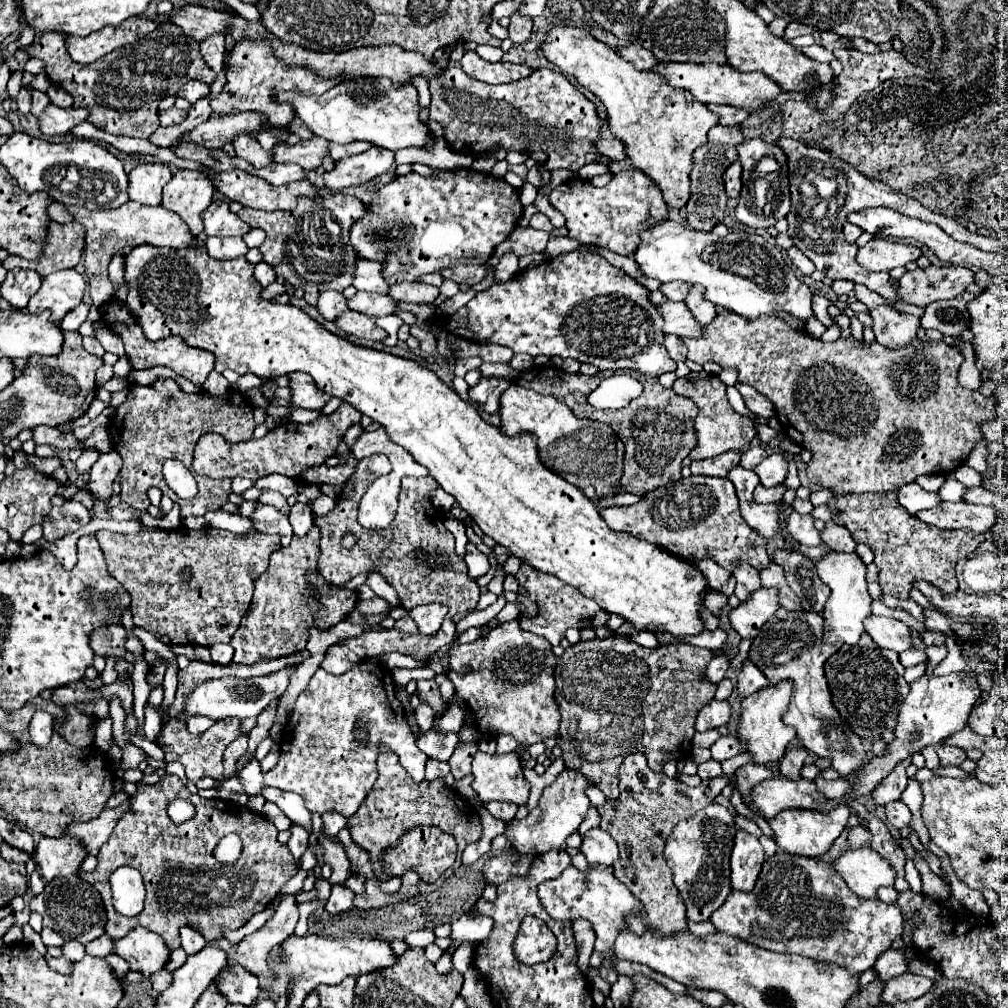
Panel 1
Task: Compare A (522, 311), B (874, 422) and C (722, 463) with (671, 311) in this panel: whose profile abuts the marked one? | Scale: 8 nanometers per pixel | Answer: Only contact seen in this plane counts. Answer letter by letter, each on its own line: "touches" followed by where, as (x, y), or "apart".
A: touches (662, 318)
B: touches (696, 337)
C: apart

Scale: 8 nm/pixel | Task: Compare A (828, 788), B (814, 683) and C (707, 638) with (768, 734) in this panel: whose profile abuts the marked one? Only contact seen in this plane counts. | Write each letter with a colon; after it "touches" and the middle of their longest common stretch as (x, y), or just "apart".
A: apart
B: touches (788, 704)
C: apart

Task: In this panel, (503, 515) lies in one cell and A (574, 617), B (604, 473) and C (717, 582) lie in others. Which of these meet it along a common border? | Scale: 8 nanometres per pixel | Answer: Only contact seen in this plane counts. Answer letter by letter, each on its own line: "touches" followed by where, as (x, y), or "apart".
A: touches (566, 583)
B: touches (523, 431)
C: touches (701, 573)

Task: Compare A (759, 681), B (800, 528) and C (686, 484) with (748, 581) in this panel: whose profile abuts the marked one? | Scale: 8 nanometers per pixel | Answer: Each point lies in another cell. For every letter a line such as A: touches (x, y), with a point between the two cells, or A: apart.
A: apart
B: apart
C: touches (748, 565)

